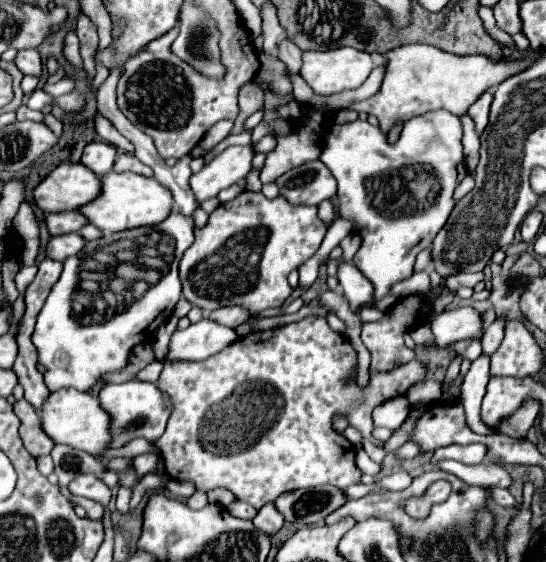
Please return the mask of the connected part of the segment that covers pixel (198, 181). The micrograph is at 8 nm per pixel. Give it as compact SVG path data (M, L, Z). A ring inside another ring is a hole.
M253 144L231 146L223 150L219 156L215 156L209 164L205 164L201 172L193 174L189 180L189 186L195 194L197 206L201 206L201 202L209 198L215 198L221 190L245 178L247 172L251 170L253 156L255 156Z

